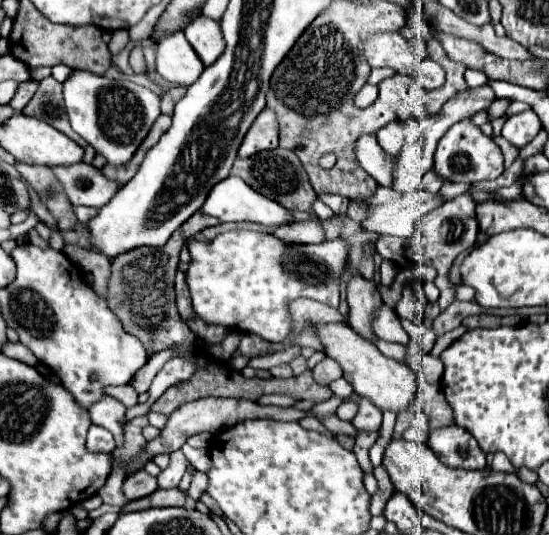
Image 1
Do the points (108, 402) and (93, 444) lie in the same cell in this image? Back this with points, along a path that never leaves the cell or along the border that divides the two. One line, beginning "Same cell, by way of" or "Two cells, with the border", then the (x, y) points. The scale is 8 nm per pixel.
Two cells, with the border (91, 424), (104, 427), (104, 429), (110, 431), (110, 433), (112, 433), (112, 435), (115, 437), (116, 448)

